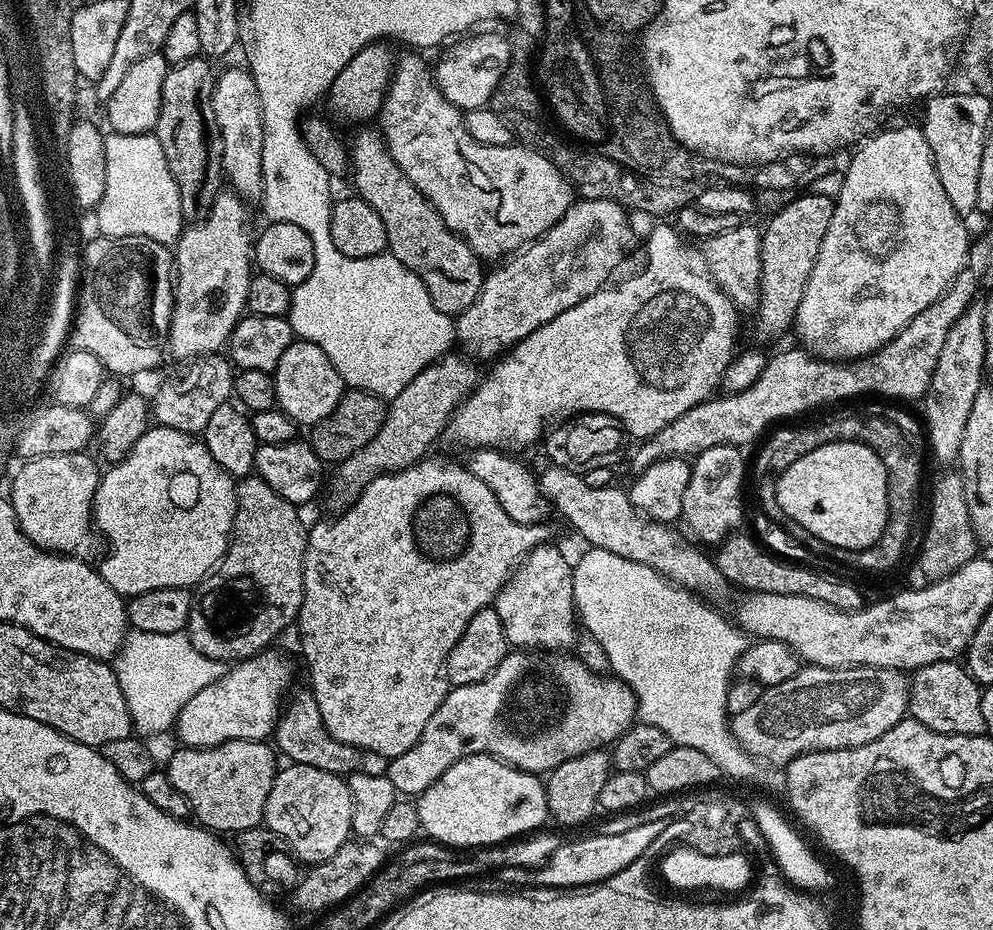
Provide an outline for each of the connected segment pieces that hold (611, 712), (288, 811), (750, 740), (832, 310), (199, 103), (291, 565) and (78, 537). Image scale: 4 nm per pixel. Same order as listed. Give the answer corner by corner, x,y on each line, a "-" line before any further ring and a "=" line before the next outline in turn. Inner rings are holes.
528,650
509,651
486,678
473,684
457,684
430,714
420,740
406,754
391,757
386,775
404,798
425,792
451,764
464,756
495,756
524,772
547,774
562,762
583,752
611,745
637,719
636,696
615,675
591,672
572,654
533,654
=
289,763
284,767
277,771
270,798
266,798
263,823
277,838
289,844
284,843
297,861
308,866
318,865
349,843
353,835
348,785
343,775
328,773
316,766
=
801,667
794,678
763,689
754,706
732,716
732,737
757,761
769,760
772,764
786,766
795,756
807,752
829,752
839,748
866,746
886,734
900,720
909,715
908,689
910,680
903,671
895,668
818,668
=
885,127
883,130
869,135
851,153
851,156
842,173
842,179
839,181
839,183
841,182
840,193
835,193
834,196
834,207
830,218
830,226
826,230
826,238
818,250
818,258
814,262
812,273
806,282
806,288
801,301
798,302
798,308
794,315
796,332
800,335
801,342
805,344
801,345
809,353
829,362
836,362
841,358
864,358
883,348
885,344
890,343
912,321
914,314
922,314
922,310
926,310
926,306
933,304
946,291
949,284
955,280
960,269
964,267
964,261
968,258
970,247
968,228
960,221
963,220
961,215
956,213
953,207
950,206
949,199
946,198
946,194
942,190
942,182
938,182
936,167
932,162
932,152
929,151
924,133
919,127
=
199,55
169,67
166,82
162,82
162,106
154,129
176,179
182,214
188,222
204,216
222,190
222,138
212,109
214,71
207,63
211,64
=
249,474
236,480
236,517
232,539
220,563
195,585
186,634
206,658
239,662
265,651
268,644
288,623
300,615
304,593
304,552
308,549
306,524
300,521
297,505
278,494
262,477
=
87,451
62,452
49,456
34,456
27,463
28,474
17,474
12,482
10,499
20,529
32,543
67,556
88,558
96,548
98,532
94,527
92,500
100,485
102,468
88,457

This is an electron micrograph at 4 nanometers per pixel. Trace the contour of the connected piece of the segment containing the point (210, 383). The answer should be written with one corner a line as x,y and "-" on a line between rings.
220,354
193,359
187,368
188,373
181,380
162,385
157,390
156,397
151,397
150,412
157,425
179,432
200,434
203,433
206,422
210,422
210,414
214,414
218,406
229,403
234,392
234,368

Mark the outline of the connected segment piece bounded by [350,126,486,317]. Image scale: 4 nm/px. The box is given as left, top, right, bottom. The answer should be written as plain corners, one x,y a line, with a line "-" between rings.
364,126
350,141
350,173
355,195
360,196
382,218
386,226
388,248
410,271
416,273
430,294
430,302
446,315
455,317
464,312
480,293
486,272
479,256
465,240
450,231
434,206
402,174
388,153
384,138
375,127

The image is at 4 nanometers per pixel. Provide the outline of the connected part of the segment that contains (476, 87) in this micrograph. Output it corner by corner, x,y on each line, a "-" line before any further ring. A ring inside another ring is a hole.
489,30
465,35
453,44
456,45
453,48
451,45
445,51
442,62
439,64
440,70
435,75
436,84
455,108
467,110
485,107
507,70
509,61
513,59
513,45
499,33
-
476,34
477,36
472,36

